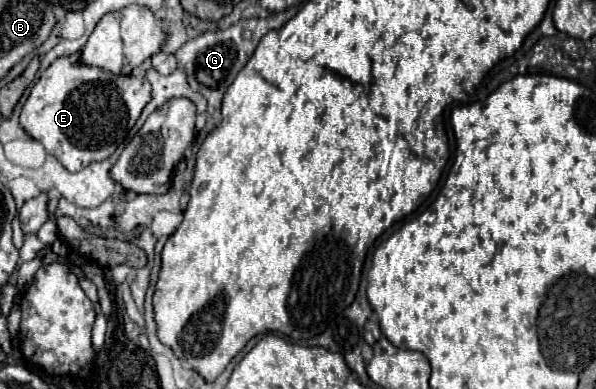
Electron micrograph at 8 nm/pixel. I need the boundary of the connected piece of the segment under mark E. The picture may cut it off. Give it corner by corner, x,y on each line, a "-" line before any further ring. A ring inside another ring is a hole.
61,57
35,81
19,121
29,137
41,141
49,155
57,157
67,171
75,173
85,169
91,161
109,157
125,143
129,129
135,125
149,99
151,85
143,77
133,79
129,75
115,75
99,67
75,65
71,57

